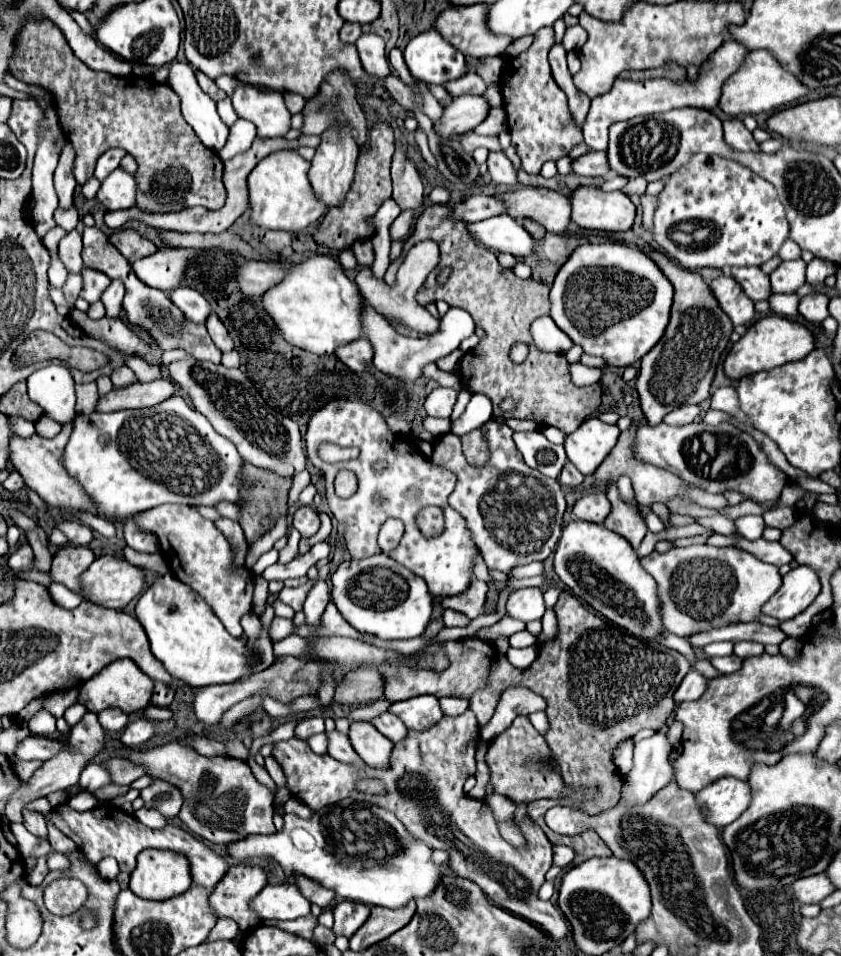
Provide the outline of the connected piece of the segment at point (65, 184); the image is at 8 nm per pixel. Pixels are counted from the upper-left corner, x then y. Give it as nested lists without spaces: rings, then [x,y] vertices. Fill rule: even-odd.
[[[67,142],[67,146],[61,152],[59,166],[55,170],[55,192],[57,192],[57,198],[59,198],[59,208],[63,208],[63,210],[73,206],[73,190],[77,186],[75,176],[71,174],[73,158],[75,158],[75,152],[71,150],[71,144]]]

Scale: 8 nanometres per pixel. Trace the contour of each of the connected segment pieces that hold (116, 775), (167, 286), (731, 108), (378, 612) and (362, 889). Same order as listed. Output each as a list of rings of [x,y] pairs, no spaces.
[[[111,758],[111,760],[103,762],[103,766],[111,774],[111,782],[117,786],[129,786],[133,780],[137,780],[139,776],[145,774],[145,770],[141,766],[135,766],[131,762],[127,762],[125,758]]]
[[[177,248],[177,250],[157,250],[155,254],[141,258],[133,264],[135,274],[147,286],[159,290],[171,290],[185,280],[187,266],[201,256],[199,250],[193,248]]]
[[[755,50],[749,52],[743,60],[743,64],[737,68],[737,72],[733,72],[721,88],[721,98],[719,98],[719,108],[729,114],[729,116],[755,116],[761,112],[771,112],[777,110],[785,104],[791,104],[793,100],[805,96],[809,92],[807,86],[803,86],[797,78],[793,78],[793,74],[787,74],[783,68],[779,68],[779,64],[765,52],[765,50]]]
[[[387,554],[341,562],[331,574],[331,600],[349,626],[381,640],[421,636],[431,620],[431,594],[427,584]]]
[[[343,800],[315,812],[309,820],[285,814],[283,832],[271,836],[247,836],[225,844],[225,852],[243,862],[247,858],[271,858],[287,876],[305,876],[333,890],[343,900],[363,902],[367,906],[399,908],[409,900],[425,898],[435,890],[443,876],[443,864],[429,860],[431,848],[415,842],[395,814],[369,802]]]

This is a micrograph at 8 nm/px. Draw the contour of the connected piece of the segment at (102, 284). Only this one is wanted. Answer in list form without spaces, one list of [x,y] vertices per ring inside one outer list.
[[[85,268],[81,270],[81,276],[83,276],[83,288],[81,288],[81,298],[85,298],[87,302],[97,302],[103,294],[103,290],[109,286],[111,278],[105,276],[103,272],[99,270],[91,270],[91,268]]]

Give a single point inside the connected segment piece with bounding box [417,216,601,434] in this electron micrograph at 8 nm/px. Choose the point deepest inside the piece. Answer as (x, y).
(503, 305)

